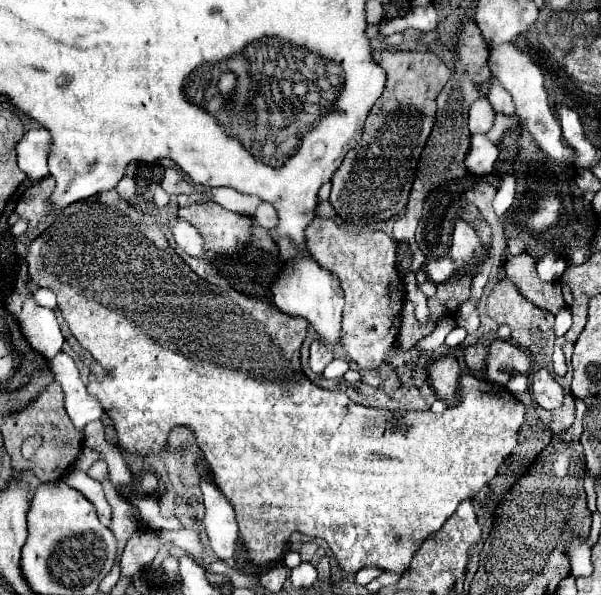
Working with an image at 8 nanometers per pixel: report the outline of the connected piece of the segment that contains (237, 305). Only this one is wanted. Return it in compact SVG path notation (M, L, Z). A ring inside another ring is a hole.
M115 189L97 193L85 201L77 201L69 207L65 207L55 221L39 233L33 243L29 245L27 263L29 263L29 275L31 281L39 287L47 287L57 295L57 307L63 315L63 319L69 323L69 329L73 337L81 343L83 349L91 353L95 361L90 365L90 374L93 379L89 382L97 382L97 378L103 377L99 372L99 365L105 369L105 377L99 385L87 385L87 391L91 397L95 397L103 411L111 417L115 431L119 435L119 445L127 451L139 451L141 455L153 455L164 449L167 435L175 425L185 425L193 431L197 445L203 451L203 457L211 469L213 481L219 487L219 491L227 497L227 501L233 505L237 523L239 523L239 537L247 549L249 559L255 565L267 565L273 561L279 561L279 557L285 553L285 545L289 541L291 533L303 533L309 537L325 539L329 549L333 551L339 567L347 573L347 577L355 575L363 567L379 567L387 573L401 575L419 547L421 539L431 535L433 531L441 529L443 523L457 511L457 507L465 499L473 499L483 485L487 485L499 471L499 467L505 463L505 459L511 455L511 451L517 445L517 433L521 425L525 423L525 405L513 397L505 387L491 385L487 381L481 381L469 373L461 375L461 387L457 391L457 397L453 401L447 401L447 409L439 415L435 415L431 409L425 411L387 411L387 409L373 409L353 403L343 391L329 391L315 383L311 383L303 369L299 359L301 343L305 341L309 323L301 317L291 317L281 313L275 305L267 301L259 301L253 297L247 297L243 293L237 293L230 289L215 287L201 277L197 277L189 265L169 247L169 241L161 229L159 213L149 209L147 213L143 209L137 209L123 201Z

